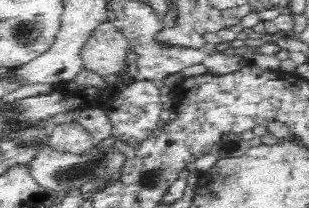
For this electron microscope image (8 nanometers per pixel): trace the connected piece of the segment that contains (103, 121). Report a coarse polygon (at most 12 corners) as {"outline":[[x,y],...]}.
{"outline":[[100,105],[53,115],[40,128],[83,126],[95,143],[107,140],[112,124]]}

